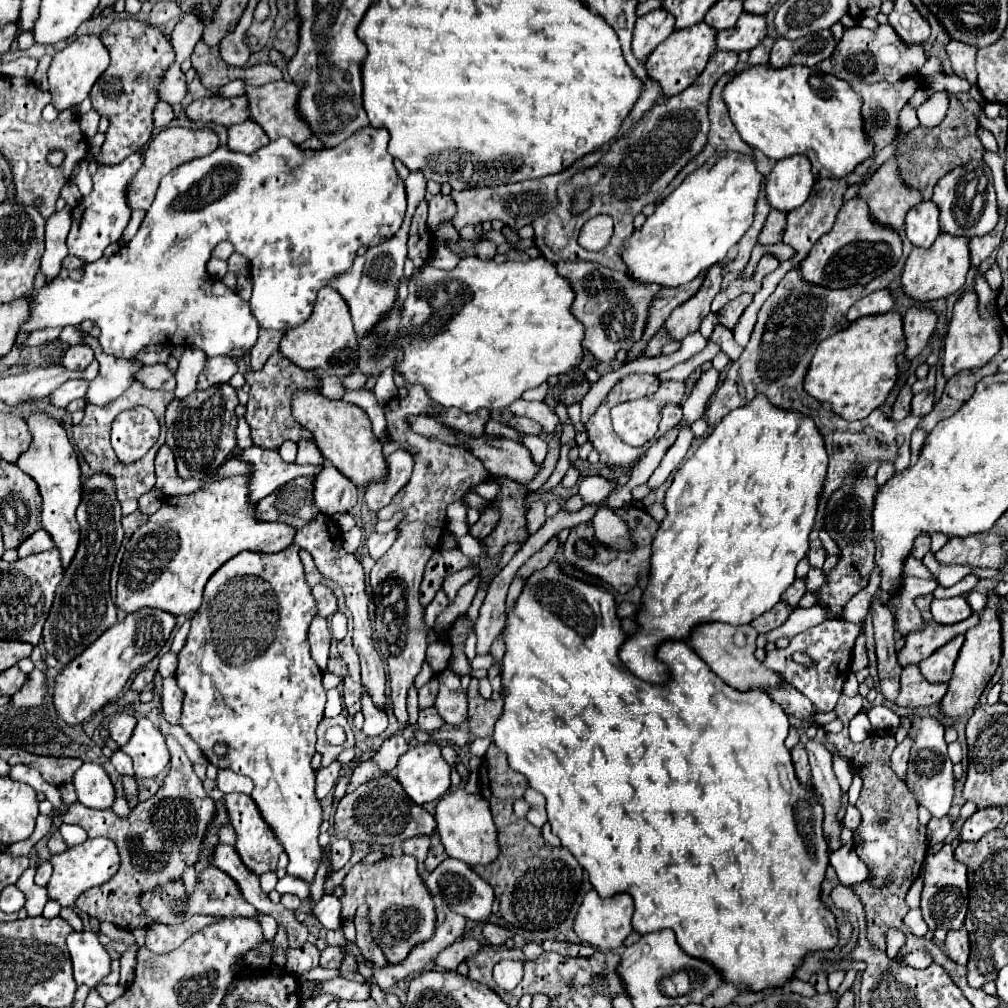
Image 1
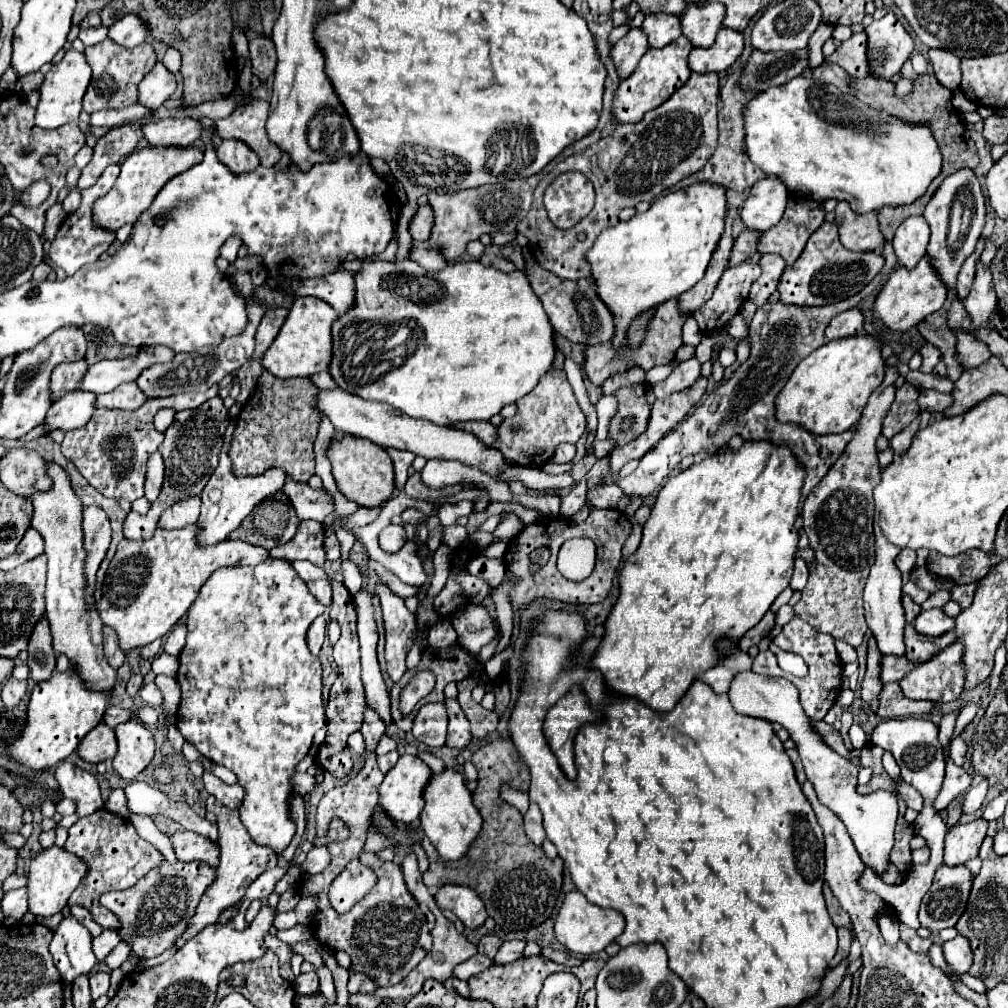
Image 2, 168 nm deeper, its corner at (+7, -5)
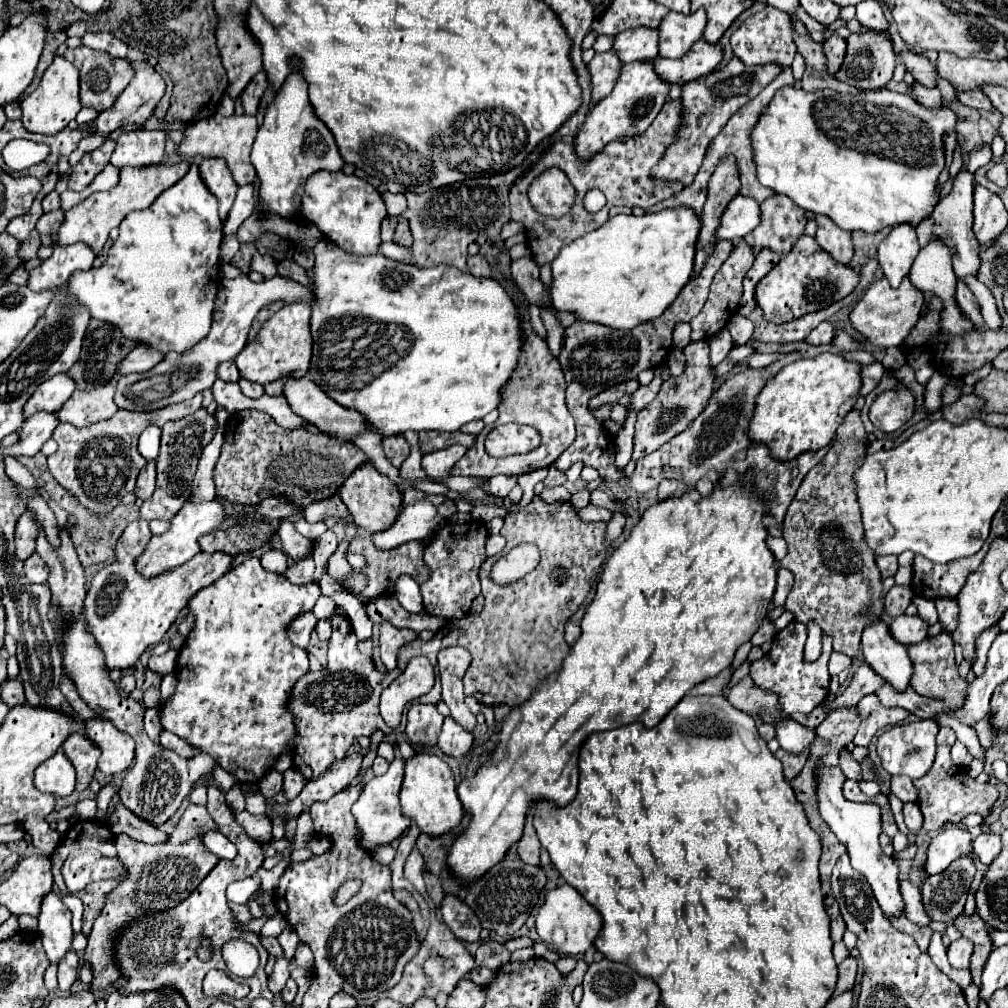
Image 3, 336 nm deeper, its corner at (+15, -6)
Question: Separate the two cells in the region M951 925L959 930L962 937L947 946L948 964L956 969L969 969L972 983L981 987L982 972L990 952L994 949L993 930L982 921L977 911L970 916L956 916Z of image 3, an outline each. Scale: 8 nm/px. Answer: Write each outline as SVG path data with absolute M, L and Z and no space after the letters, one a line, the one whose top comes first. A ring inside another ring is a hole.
M977 911L970 916L960 914L952 920L951 925L955 926L963 938L970 940L973 944L973 952L970 959L969 971L972 983L981 987L981 976L985 968L990 952L994 949L992 939L992 928L982 921L981 915Z
M963 937L951 942L946 948L948 964L956 969L969 969L973 949L970 940Z

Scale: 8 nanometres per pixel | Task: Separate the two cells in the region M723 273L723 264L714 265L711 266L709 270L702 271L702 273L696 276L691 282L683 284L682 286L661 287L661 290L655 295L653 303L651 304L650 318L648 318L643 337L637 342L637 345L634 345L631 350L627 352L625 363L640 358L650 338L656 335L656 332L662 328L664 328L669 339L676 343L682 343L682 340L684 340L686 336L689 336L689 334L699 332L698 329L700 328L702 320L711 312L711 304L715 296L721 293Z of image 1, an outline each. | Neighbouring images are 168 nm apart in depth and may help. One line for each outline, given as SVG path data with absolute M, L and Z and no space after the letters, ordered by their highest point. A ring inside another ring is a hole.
M724 265L711 266L706 271L702 287L690 300L675 308L663 324L665 333L672 342L682 343L689 334L699 332L704 317L711 312L715 296L721 293Z
M702 271L694 280L682 286L661 287L661 290L655 295L653 303L651 304L650 318L648 318L643 337L637 342L637 345L634 345L631 350L627 352L625 363L637 360L643 355L645 346L647 346L650 338L656 335L658 330L663 328L664 322L666 322L666 319L669 318L675 308L678 308L681 304L690 300L690 298L701 289L705 276L706 271Z

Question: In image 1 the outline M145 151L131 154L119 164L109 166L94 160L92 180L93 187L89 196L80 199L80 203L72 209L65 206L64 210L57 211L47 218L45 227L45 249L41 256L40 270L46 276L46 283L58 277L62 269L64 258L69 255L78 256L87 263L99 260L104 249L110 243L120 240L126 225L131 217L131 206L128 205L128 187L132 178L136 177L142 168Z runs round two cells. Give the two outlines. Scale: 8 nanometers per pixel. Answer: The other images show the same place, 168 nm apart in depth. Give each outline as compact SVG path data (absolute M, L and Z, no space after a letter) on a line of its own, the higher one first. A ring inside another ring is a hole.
M145 151L131 154L119 164L109 166L94 160L92 180L93 187L89 196L80 199L80 203L73 208L71 230L66 239L69 255L78 256L87 263L99 260L104 249L110 243L120 240L126 225L131 217L131 206L128 205L128 187L132 178L136 177L142 168L145 159Z
M65 206L47 218L45 227L45 249L41 256L40 270L46 276L46 283L58 277L64 258L69 256L66 239L71 230L72 207Z

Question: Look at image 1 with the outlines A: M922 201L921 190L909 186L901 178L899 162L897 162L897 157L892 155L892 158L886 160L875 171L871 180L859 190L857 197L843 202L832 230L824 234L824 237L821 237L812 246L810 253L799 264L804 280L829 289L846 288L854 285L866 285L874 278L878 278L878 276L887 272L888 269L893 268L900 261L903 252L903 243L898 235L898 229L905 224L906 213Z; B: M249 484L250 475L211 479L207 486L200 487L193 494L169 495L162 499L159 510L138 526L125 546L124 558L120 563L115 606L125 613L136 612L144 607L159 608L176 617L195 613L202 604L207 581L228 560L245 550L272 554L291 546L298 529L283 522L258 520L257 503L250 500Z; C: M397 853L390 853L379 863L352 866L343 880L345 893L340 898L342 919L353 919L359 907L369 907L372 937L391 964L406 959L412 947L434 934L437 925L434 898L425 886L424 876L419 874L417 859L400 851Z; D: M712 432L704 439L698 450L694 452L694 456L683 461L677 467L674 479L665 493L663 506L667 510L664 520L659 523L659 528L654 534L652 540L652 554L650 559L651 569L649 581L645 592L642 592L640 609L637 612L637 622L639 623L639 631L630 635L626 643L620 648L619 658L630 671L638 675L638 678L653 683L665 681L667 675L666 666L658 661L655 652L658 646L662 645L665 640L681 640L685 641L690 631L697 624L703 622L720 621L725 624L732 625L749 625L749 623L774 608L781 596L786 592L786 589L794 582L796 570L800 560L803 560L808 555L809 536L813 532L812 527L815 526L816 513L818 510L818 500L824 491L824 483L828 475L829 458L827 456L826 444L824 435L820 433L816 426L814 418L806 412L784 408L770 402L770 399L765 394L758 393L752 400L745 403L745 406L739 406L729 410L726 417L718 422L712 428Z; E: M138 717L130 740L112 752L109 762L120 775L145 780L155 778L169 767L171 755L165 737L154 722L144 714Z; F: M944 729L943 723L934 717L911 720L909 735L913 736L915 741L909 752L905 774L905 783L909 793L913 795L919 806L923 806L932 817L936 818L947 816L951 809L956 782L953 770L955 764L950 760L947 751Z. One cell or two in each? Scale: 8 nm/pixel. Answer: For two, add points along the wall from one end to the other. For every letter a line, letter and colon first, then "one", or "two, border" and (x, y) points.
A: two, border (857, 197), (861, 197), (866, 202), (869, 211), (881, 223), (885, 223), (897, 231)
B: one
C: one
D: one
E: two, border (121, 747), (132, 762), (135, 776)
F: one

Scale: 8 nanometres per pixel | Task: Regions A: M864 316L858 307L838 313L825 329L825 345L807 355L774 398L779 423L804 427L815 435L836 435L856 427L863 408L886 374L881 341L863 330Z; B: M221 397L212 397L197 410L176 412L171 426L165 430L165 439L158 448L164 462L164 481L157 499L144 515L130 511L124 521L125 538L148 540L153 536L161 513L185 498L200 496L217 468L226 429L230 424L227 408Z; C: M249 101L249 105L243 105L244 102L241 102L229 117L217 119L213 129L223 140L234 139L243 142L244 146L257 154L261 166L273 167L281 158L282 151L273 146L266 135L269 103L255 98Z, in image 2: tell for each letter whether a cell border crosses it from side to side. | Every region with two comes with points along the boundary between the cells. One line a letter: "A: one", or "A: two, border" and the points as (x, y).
A: two, border (864, 333), (845, 338), (826, 342)
B: one
C: one

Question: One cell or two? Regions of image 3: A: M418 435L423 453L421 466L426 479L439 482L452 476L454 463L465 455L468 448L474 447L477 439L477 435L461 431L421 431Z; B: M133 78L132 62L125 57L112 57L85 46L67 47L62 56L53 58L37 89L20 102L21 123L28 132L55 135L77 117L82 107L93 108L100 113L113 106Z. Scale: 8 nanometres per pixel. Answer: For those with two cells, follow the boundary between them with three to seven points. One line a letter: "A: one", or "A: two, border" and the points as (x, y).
A: two, border (466, 449), (462, 445), (454, 444), (423, 455)
B: two, border (62, 56), (79, 74), (79, 102), (81, 107)

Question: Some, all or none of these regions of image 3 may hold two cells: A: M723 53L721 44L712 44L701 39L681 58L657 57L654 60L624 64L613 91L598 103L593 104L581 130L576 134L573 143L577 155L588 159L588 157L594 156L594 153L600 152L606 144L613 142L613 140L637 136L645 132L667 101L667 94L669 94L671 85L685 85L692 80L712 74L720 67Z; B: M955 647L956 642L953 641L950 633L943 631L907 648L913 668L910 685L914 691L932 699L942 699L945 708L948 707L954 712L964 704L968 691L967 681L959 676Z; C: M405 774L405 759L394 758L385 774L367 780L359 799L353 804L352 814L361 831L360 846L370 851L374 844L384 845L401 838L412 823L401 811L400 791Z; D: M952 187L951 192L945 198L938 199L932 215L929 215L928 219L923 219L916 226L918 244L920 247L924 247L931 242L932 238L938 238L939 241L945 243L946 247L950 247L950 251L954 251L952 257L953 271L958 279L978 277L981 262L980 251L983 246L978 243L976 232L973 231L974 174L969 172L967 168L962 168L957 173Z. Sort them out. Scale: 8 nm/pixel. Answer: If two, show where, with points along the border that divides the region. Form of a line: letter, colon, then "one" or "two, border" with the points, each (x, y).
A: two, border (654, 60), (653, 66), (656, 73), (671, 84)
B: one
C: one
D: one

